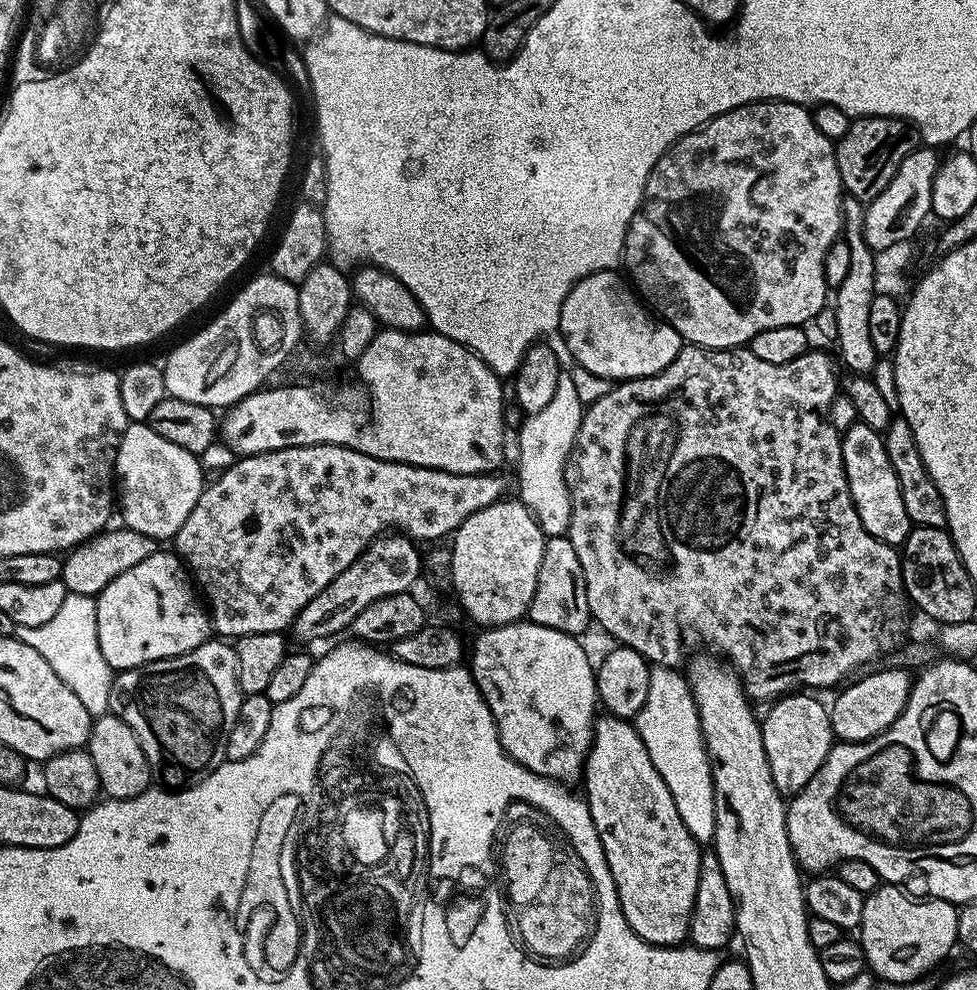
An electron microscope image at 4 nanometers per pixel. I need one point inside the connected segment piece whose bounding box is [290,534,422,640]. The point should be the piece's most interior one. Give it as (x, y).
(391, 563)

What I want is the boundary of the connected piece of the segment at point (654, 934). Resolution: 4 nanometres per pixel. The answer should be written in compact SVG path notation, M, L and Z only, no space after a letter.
M611 714L601 715L599 719L595 721L594 731L592 733L592 748L588 751L588 761L584 763L584 771L582 773L582 785L583 784L585 790L588 791L588 796L586 795L588 813L596 827L596 833L600 839L600 845L606 858L606 866L614 878L614 886L620 899L620 909L626 918L626 922L630 922L630 926L647 944L657 946L683 945L685 941L688 940L688 923L692 920L694 894L698 890L698 874L700 873L702 848L698 841L690 834L687 819L678 814L678 806L674 802L674 798L670 794L670 790L666 786L662 774L658 774L654 762L650 762L650 754L638 734L635 723L621 720L620 717Z

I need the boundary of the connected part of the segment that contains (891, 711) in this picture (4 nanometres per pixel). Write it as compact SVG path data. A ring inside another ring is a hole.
M895 666L884 668L881 672L872 672L861 680L855 680L853 679L847 685L849 688L830 704L832 734L840 742L868 740L871 736L887 730L904 713L914 683L909 669Z

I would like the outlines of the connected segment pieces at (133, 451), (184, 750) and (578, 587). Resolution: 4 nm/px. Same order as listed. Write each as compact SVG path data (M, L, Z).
M129 423L116 455L118 516L124 519L123 527L146 534L157 542L171 541L182 522L190 518L190 510L194 510L206 487L204 472L196 460L199 460L197 453L166 442L148 423Z
M210 638L194 651L165 660L155 660L137 668L126 668L115 673L108 703L111 715L122 718L138 738L142 754L152 768L152 775L161 780L168 790L190 788L205 780L226 760L226 742L234 730L240 704L245 695L238 682L238 658L235 647L227 639Z
M567 535L545 539L542 566L538 570L538 582L528 607L527 619L538 626L546 626L574 637L579 637L580 632L586 631L590 625L582 565L578 563L578 554L574 554L574 546L568 541Z

